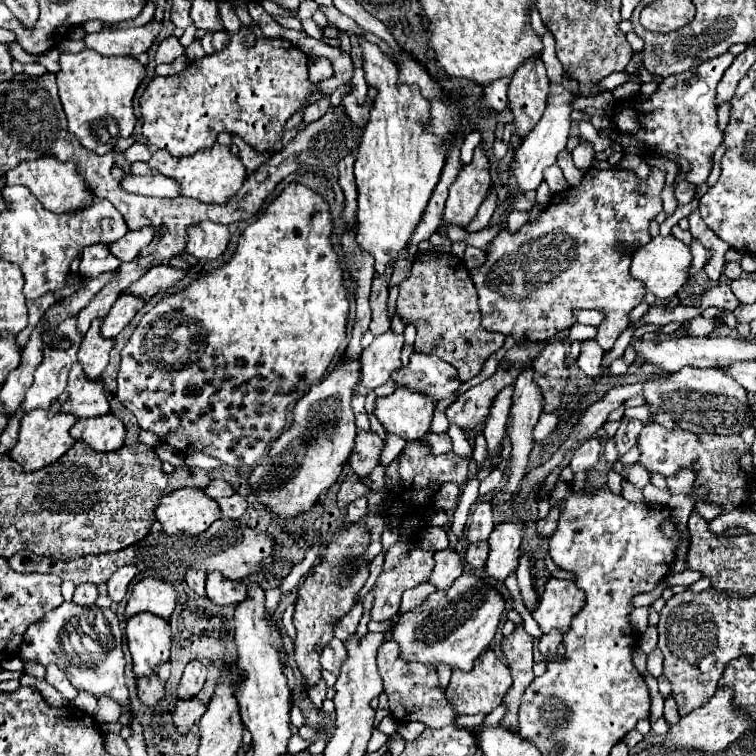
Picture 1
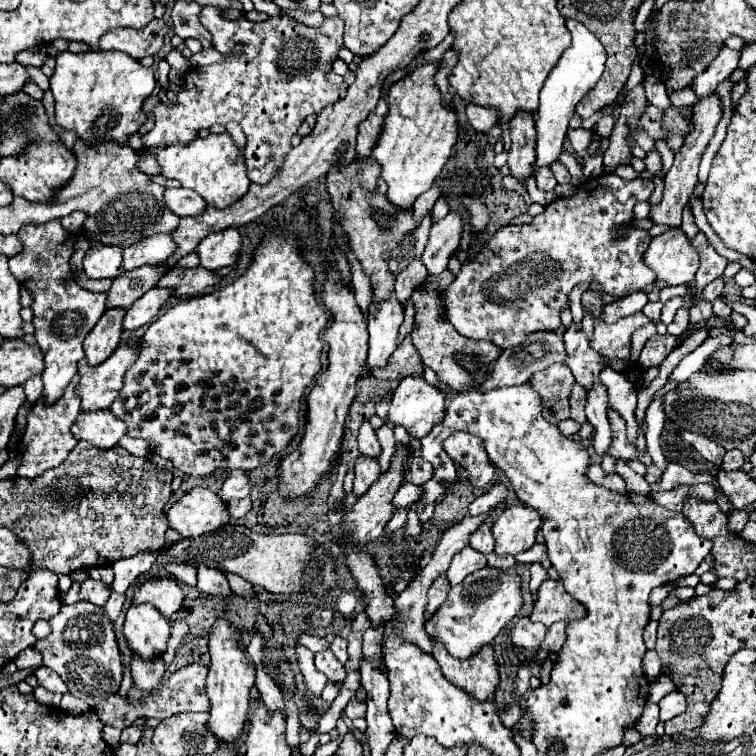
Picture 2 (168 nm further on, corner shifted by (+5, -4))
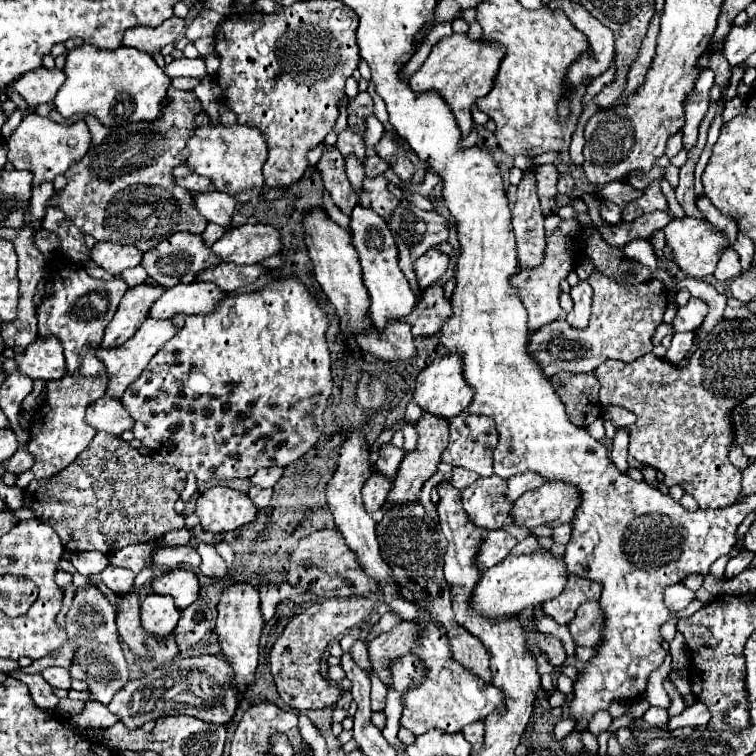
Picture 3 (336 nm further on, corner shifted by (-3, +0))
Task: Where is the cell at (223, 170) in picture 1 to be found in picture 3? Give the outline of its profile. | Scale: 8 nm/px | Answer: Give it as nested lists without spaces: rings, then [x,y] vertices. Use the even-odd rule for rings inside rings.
[[[202,125],[194,129],[194,135],[188,139],[188,151],[190,157],[186,159],[186,167],[196,173],[204,175],[210,181],[214,181],[214,187],[218,191],[230,193],[230,197],[236,197],[238,203],[248,203],[256,199],[264,189],[262,179],[262,165],[266,161],[266,143],[260,133],[260,129],[252,129],[246,125]]]

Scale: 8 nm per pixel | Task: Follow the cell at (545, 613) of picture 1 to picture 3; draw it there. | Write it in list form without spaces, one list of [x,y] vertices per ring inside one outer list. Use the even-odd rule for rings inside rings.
[[[568,575],[566,587],[558,597],[552,597],[550,601],[542,603],[542,609],[546,615],[550,615],[556,623],[568,625],[574,617],[576,609],[586,601],[598,601],[602,593],[602,585],[594,581],[580,579],[576,575]]]

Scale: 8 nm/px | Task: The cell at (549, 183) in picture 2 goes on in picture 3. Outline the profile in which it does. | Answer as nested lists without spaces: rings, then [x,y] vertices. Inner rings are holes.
[[[540,165],[536,171],[536,179],[538,179],[538,195],[540,197],[556,195],[556,179],[558,179],[556,165]]]

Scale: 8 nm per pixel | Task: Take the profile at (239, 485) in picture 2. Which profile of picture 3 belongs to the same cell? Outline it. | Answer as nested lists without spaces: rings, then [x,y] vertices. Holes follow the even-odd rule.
[[[270,467],[270,469],[258,469],[252,477],[250,477],[250,483],[256,485],[256,487],[274,487],[274,483],[282,477],[284,469],[282,467]]]

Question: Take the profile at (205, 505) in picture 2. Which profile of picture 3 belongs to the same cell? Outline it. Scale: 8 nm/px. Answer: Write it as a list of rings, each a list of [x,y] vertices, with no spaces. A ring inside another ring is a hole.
[[[212,487],[198,495],[194,513],[198,515],[202,529],[216,535],[254,521],[258,509],[248,495],[240,491],[230,487]]]

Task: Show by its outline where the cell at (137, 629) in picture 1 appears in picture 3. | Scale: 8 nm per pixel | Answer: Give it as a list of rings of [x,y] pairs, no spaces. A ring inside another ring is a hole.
[[[152,593],[142,601],[140,619],[142,619],[142,627],[148,633],[168,637],[174,631],[178,617],[180,617],[180,609],[174,605],[172,597]]]

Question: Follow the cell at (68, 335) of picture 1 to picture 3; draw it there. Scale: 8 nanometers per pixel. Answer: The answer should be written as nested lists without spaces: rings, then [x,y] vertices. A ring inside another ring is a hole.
[[[54,253],[54,255],[56,257],[52,257],[48,263],[48,279],[52,281],[52,293],[36,309],[38,333],[42,337],[60,339],[64,347],[68,375],[74,375],[74,371],[80,367],[80,361],[82,361],[82,355],[80,355],[82,347],[88,345],[96,349],[100,345],[104,327],[114,317],[118,301],[126,293],[128,285],[122,279],[112,279],[112,281],[92,279],[82,267],[62,257],[62,253]]]

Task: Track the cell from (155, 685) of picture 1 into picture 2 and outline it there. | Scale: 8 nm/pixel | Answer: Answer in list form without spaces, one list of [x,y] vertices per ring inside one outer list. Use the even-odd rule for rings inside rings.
[[[132,655],[132,677],[134,677],[134,685],[146,693],[154,691],[160,687],[162,675],[166,671],[164,659],[162,657],[154,657],[154,659],[140,659],[138,655]]]

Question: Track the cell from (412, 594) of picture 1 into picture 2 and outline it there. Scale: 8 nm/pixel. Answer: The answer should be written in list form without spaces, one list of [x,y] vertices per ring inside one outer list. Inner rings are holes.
[[[442,573],[438,579],[434,579],[430,591],[428,591],[428,605],[426,605],[426,611],[428,613],[436,613],[436,609],[446,601],[448,593],[450,593],[452,585],[446,577],[446,573]]]

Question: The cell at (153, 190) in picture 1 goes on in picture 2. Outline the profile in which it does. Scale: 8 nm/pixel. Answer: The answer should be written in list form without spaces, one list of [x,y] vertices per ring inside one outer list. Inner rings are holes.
[[[166,189],[164,191],[164,199],[166,205],[172,213],[176,213],[178,217],[194,217],[194,215],[202,215],[204,209],[208,207],[208,203],[194,191],[190,189]]]

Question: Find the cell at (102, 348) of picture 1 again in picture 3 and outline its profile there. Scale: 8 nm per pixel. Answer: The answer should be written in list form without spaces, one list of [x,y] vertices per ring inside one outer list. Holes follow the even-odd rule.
[[[136,285],[128,289],[118,305],[116,315],[112,317],[110,325],[106,325],[106,333],[102,337],[100,347],[102,349],[112,349],[120,347],[124,341],[128,341],[142,321],[148,317],[150,305],[164,293],[162,287],[152,287],[152,285]]]

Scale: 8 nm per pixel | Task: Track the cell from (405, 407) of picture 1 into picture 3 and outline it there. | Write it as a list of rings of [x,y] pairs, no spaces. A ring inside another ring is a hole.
[[[446,353],[444,357],[434,359],[428,367],[424,367],[418,373],[416,383],[414,383],[414,391],[412,391],[412,401],[426,413],[432,413],[442,419],[454,419],[458,413],[462,413],[462,409],[468,407],[468,403],[472,401],[472,395],[474,395],[460,373],[462,373],[460,359],[456,355]]]

